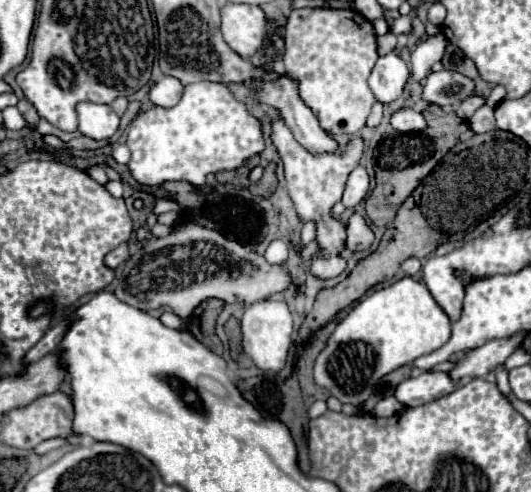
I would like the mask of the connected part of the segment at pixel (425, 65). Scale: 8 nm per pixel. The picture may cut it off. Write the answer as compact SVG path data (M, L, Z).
M439 33L435 37L427 37L415 47L415 51L411 53L411 79L413 81L421 83L427 77L433 63L441 61L445 45L447 45L447 39Z

